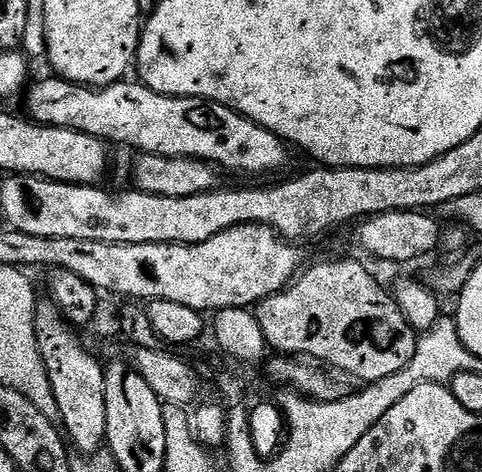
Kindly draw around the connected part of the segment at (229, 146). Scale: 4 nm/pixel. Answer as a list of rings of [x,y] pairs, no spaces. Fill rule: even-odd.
[[[51,78],[33,83],[27,89],[28,113],[31,123],[45,128],[73,128],[87,136],[96,136],[102,142],[113,140],[116,144],[129,144],[141,148],[148,156],[183,158],[188,162],[203,162],[208,166],[221,164],[232,172],[245,172],[248,176],[260,176],[263,172],[276,172],[284,164],[285,141],[260,125],[248,120],[239,112],[233,112],[225,104],[213,104],[207,100],[194,100],[191,96],[163,96],[139,82],[121,82],[110,90],[93,90],[87,86],[69,84],[67,80]]]

